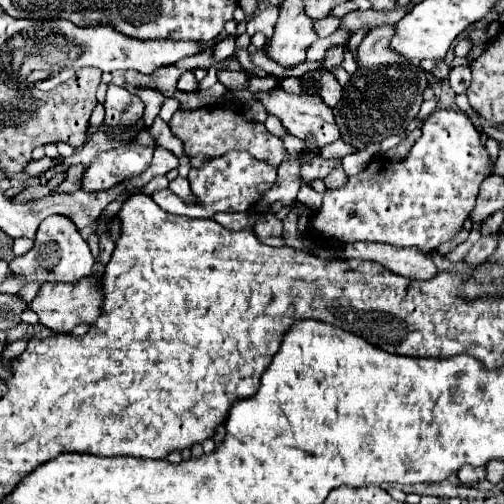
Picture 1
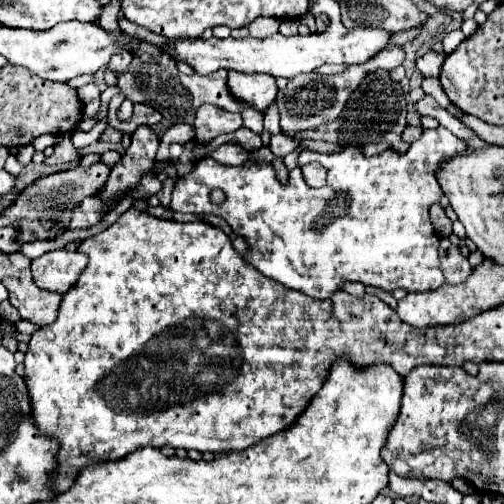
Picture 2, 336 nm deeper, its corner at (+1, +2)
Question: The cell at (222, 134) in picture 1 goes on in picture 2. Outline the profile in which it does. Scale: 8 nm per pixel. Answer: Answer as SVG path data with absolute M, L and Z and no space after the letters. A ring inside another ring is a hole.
M202 104L196 112L196 120L192 124L194 138L200 144L212 142L216 136L233 132L243 125L240 113L224 112L222 108L216 108L214 104Z

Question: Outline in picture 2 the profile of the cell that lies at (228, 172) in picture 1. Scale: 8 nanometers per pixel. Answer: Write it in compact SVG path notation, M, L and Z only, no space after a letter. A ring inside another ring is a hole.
M438 126L438 128L434 128L434 130L424 130L422 136L420 136L416 142L410 144L410 148L408 148L406 154L398 154L398 152L394 152L394 150L388 148L388 150L384 150L382 154L376 154L376 156L366 158L366 156L360 152L358 146L346 146L346 148L344 148L342 152L338 152L338 154L318 154L318 152L312 152L312 150L302 150L302 154L300 154L300 158L298 158L298 166L290 172L288 186L282 186L282 184L278 182L276 172L274 172L274 168L272 168L270 164L246 162L244 166L224 166L224 164L212 160L210 156L206 156L206 158L202 158L202 160L198 160L198 162L194 164L194 170L192 170L190 174L178 178L178 182L176 182L176 186L174 186L174 190L172 190L170 208L172 208L174 212L194 212L194 214L214 214L214 216L218 214L218 216L222 216L222 218L232 226L234 234L244 236L244 238L248 240L248 244L250 244L250 254L246 256L246 262L250 262L250 264L252 264L256 270L260 270L264 276L268 276L268 278L272 278L272 280L284 284L286 288L296 288L296 290L300 290L300 292L304 292L306 296L312 296L312 298L324 300L324 298L332 296L332 292L340 290L340 284L342 284L344 280L356 280L356 282L362 282L362 284L366 284L366 286L382 288L382 290L386 290L386 292L392 292L392 290L396 290L396 288L404 288L404 290L408 290L408 292L426 292L426 290L434 290L434 288L438 288L438 286L442 286L442 284L446 282L444 276L442 276L442 272L440 272L440 262L438 262L438 242L440 242L440 240L436 238L434 226L432 226L432 222L430 222L430 208L432 208L434 204L438 204L440 198L444 196L444 192L442 192L442 188L440 188L440 182L436 180L436 172L442 168L444 160L450 160L452 156L456 156L456 152L466 152L468 148L470 148L470 146L468 146L462 138L454 136L454 134L452 134L450 130L446 130L444 126ZM310 162L320 162L320 164L326 168L326 172L328 172L328 182L326 182L324 188L314 190L314 188L310 188L310 186L304 182L304 178L302 178L302 166L304 166L304 164L310 164ZM216 188L222 190L222 192L226 194L226 202L220 204L220 206L212 204L212 200L210 200L210 194L212 194L212 190L216 190Z

